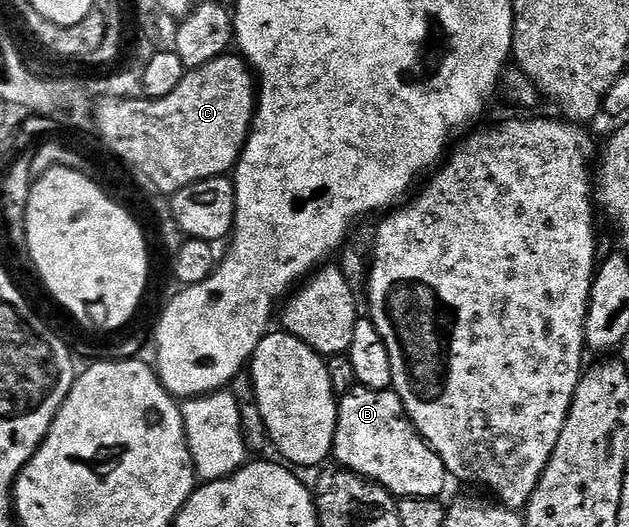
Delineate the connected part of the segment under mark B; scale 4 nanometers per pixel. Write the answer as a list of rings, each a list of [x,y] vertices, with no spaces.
[[[357,385],[348,395],[339,399],[336,407],[336,435],[332,445],[332,454],[339,465],[355,474],[361,474],[370,482],[385,486],[397,499],[401,498],[440,498],[443,495],[444,481],[450,475],[442,460],[428,447],[422,435],[416,431],[408,414],[404,411],[402,400],[392,390],[368,390]]]

